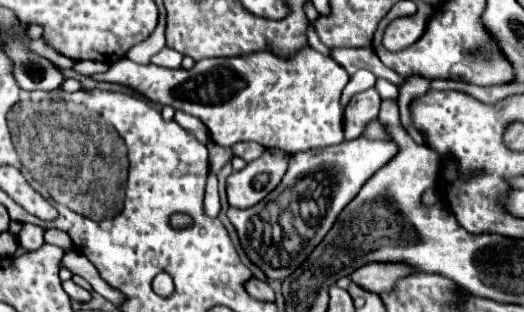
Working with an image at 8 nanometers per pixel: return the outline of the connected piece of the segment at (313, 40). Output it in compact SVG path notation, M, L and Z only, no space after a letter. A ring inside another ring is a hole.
M310 24L307 31L308 43L309 45L320 51L322 54L330 56L331 49L325 46L317 36L316 32L314 31L313 25Z

